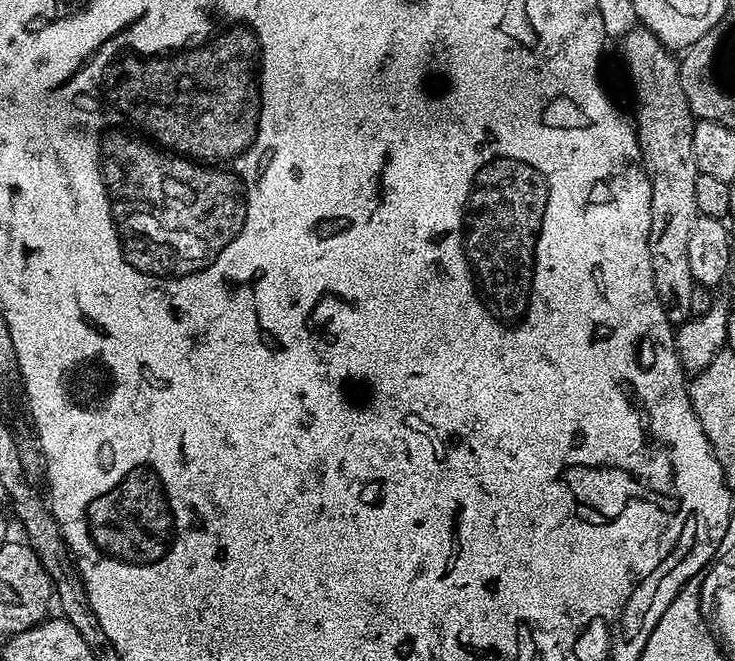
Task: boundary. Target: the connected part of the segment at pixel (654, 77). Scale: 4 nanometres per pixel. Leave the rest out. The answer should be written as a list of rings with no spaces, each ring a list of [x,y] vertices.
[[[643,26],[632,28],[622,38],[624,44],[624,64],[636,91],[636,120],[634,131],[640,144],[640,158],[644,161],[644,171],[650,178],[650,266],[656,293],[664,305],[666,318],[673,326],[679,326],[689,319],[690,298],[698,287],[690,274],[689,243],[690,233],[697,216],[700,215],[698,202],[694,202],[694,182],[697,178],[694,162],[694,126],[696,120],[690,110],[690,102],[682,90],[680,66],[677,57],[651,30]]]

